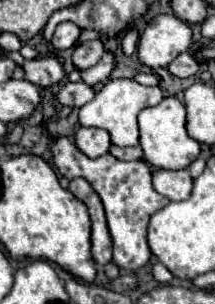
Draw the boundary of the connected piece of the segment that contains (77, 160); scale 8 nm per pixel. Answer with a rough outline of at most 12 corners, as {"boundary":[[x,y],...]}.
{"boundary":[[67,137],[51,145],[63,177],[83,177],[105,205],[113,263],[151,259],[147,223],[169,203],[145,161],[89,159]]}

